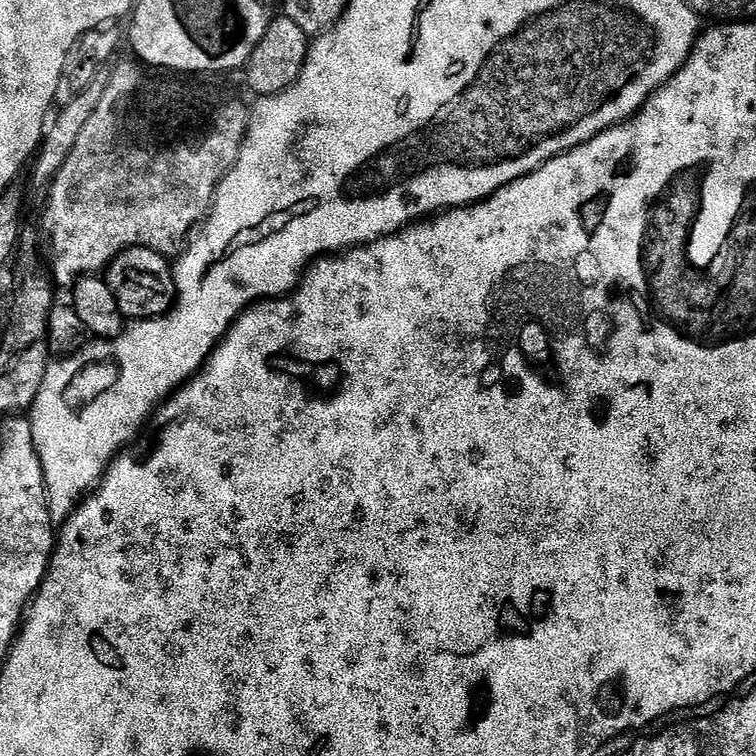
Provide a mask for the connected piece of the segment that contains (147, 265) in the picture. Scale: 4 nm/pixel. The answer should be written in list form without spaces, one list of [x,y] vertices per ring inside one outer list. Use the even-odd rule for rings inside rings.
[[[126,248],[122,254],[118,254],[113,258],[111,264],[106,269],[106,283],[108,288],[114,294],[114,298],[118,302],[118,310],[121,316],[127,318],[129,321],[135,322],[138,320],[152,320],[155,316],[165,316],[172,309],[172,305],[176,299],[176,283],[172,277],[172,268],[170,267],[169,257],[160,256],[154,250],[149,248]]]

